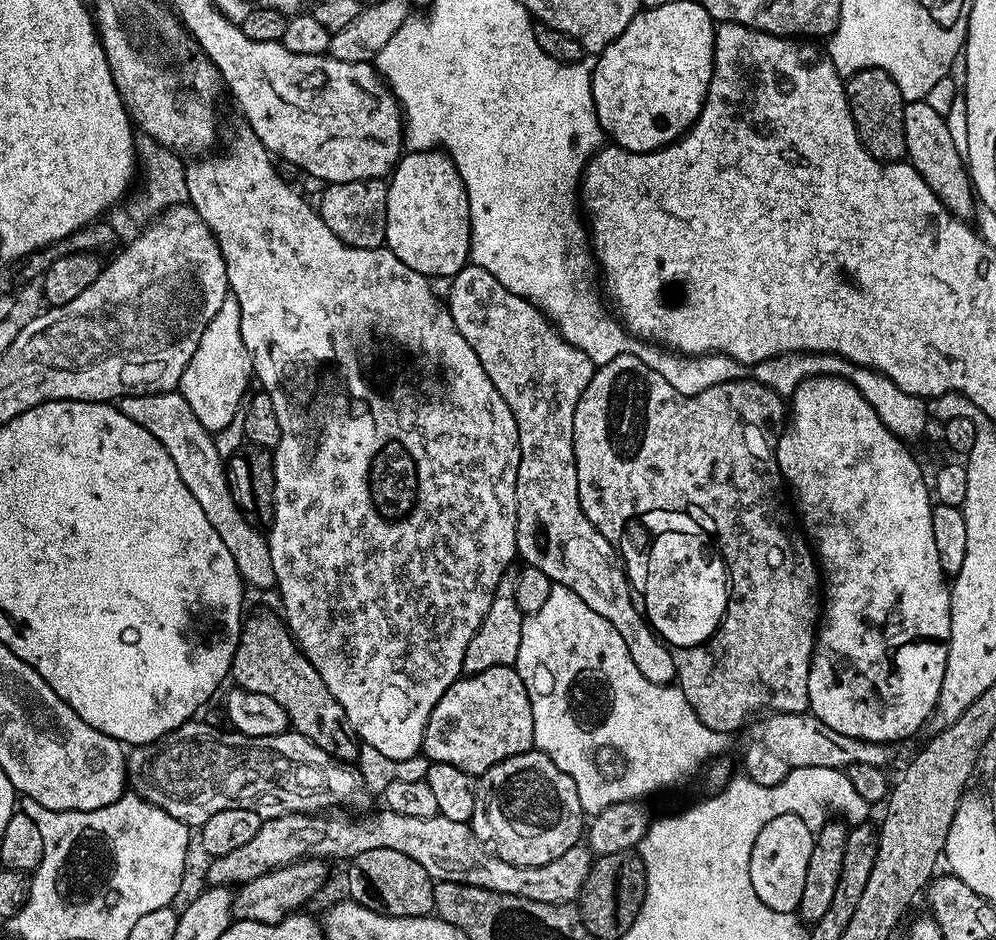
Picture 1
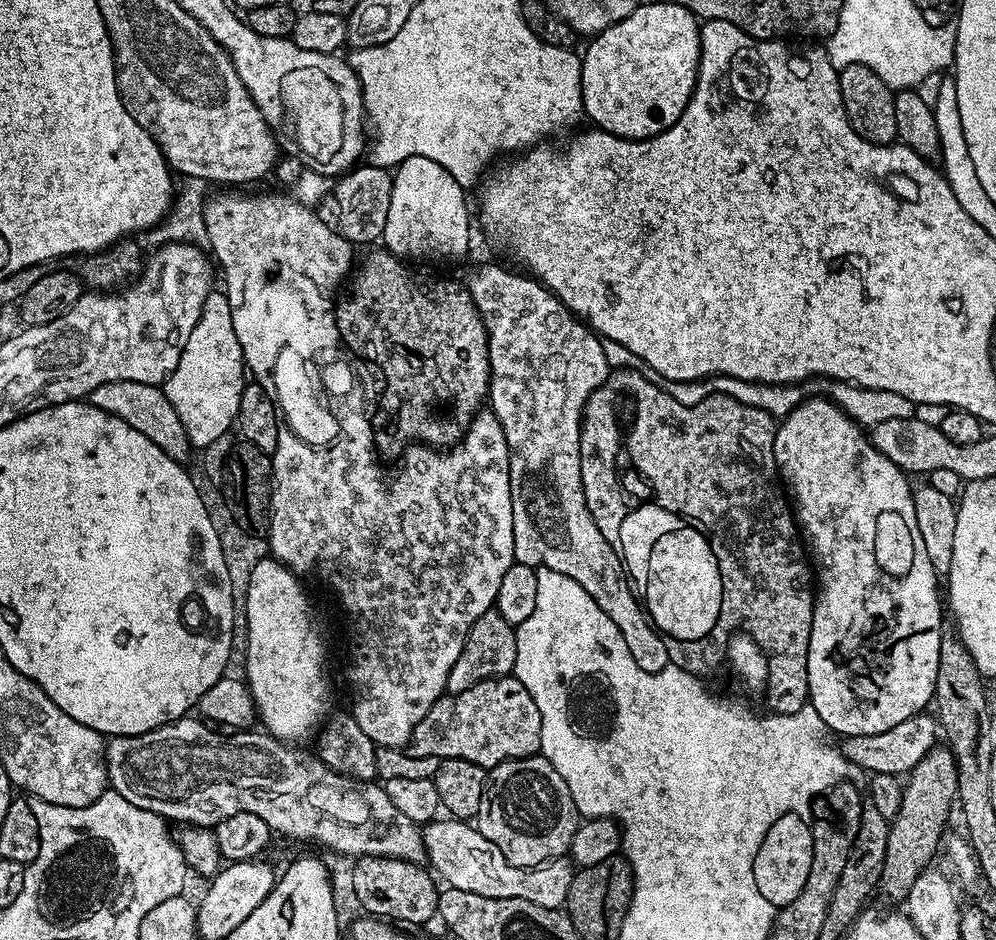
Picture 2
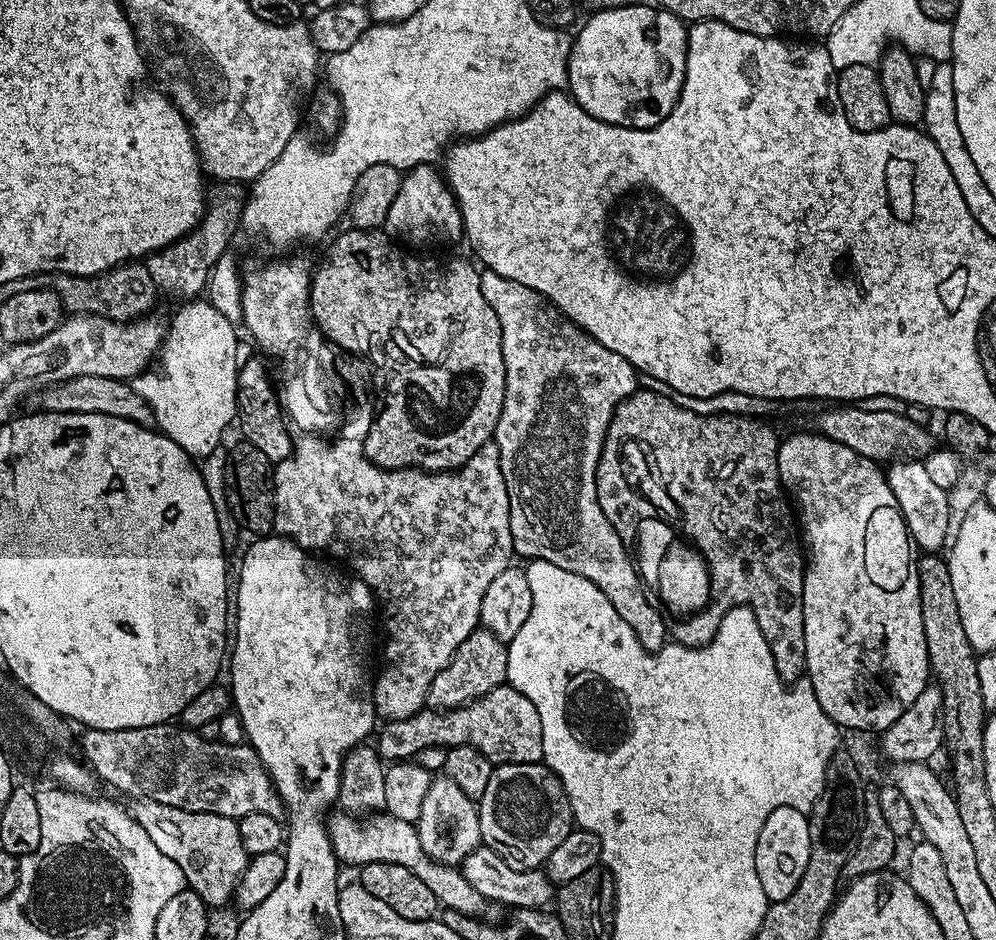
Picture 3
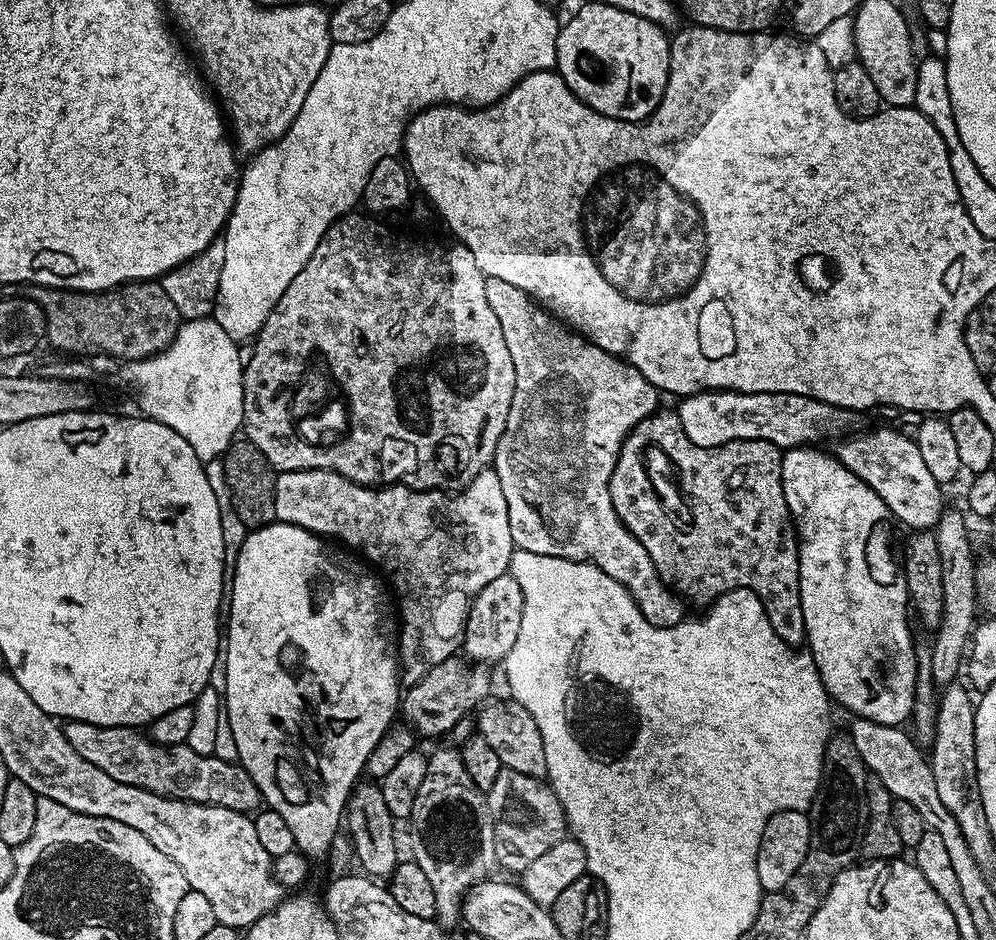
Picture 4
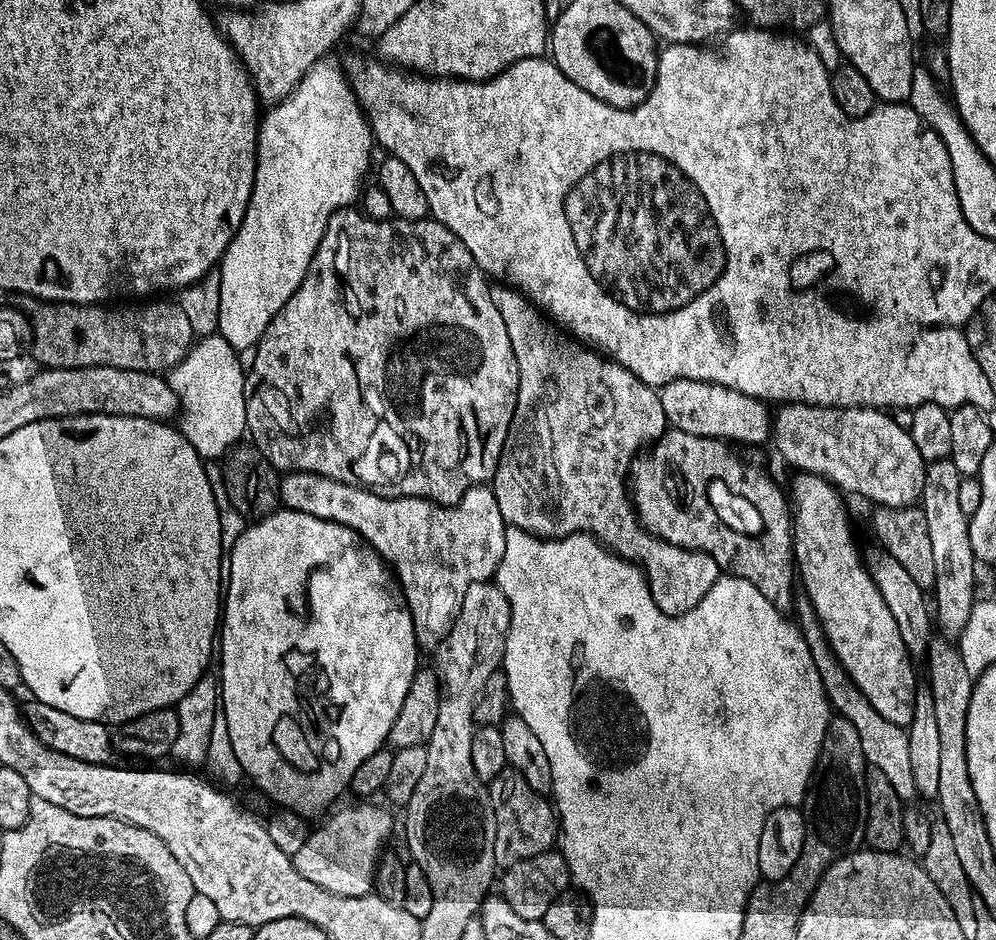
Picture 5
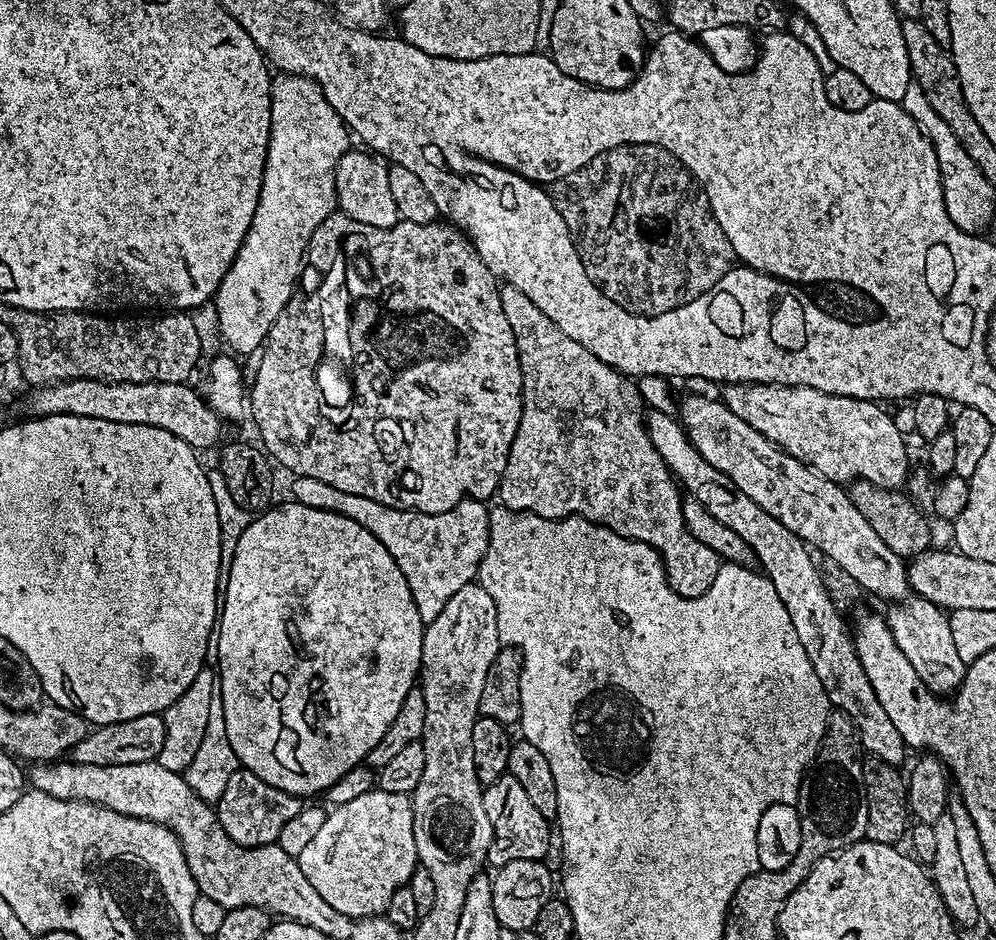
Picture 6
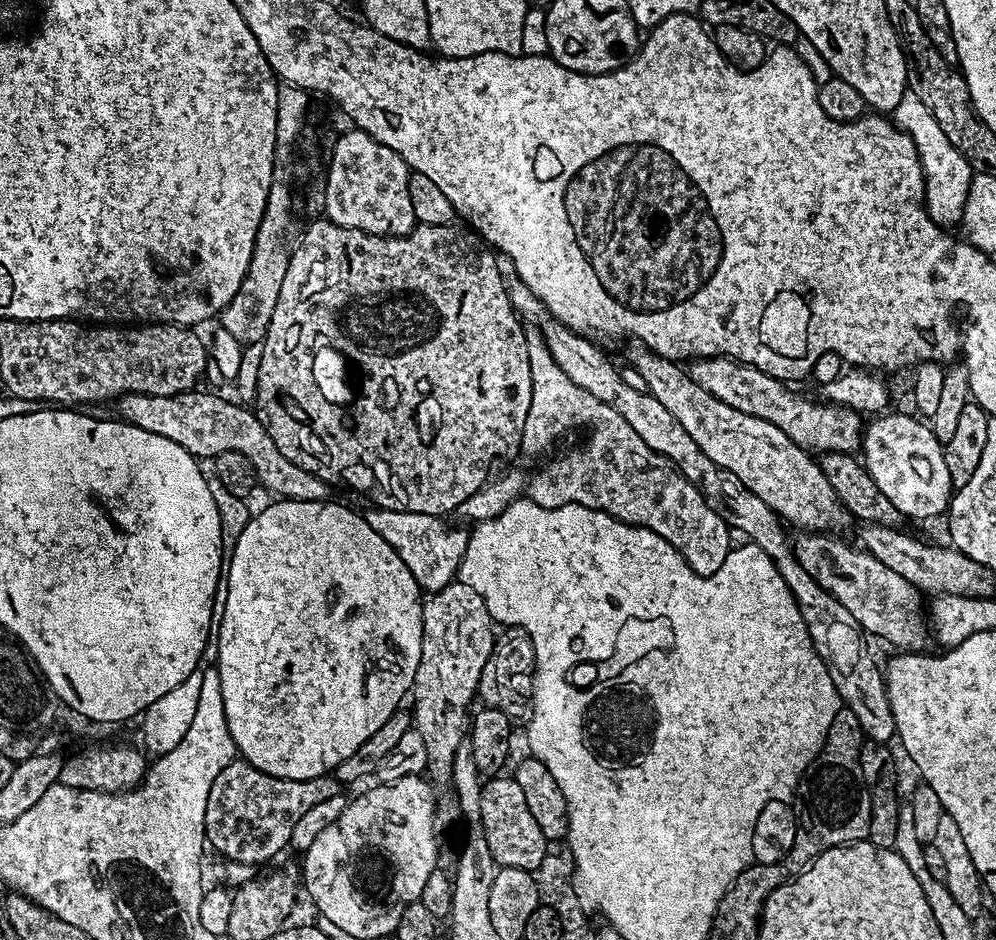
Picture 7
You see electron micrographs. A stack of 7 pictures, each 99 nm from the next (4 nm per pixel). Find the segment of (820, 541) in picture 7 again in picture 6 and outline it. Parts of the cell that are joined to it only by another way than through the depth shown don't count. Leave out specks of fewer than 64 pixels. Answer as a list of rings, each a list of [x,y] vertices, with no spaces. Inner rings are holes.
[[[913,595],[903,602],[893,603],[889,608],[892,609],[886,612],[888,629],[892,631],[894,642],[902,650],[902,654],[906,654],[906,658],[910,658],[910,664],[922,678],[925,689],[932,694],[955,693],[963,682],[965,674],[968,673],[968,665],[962,662],[962,654],[959,646],[956,645],[949,613],[934,602],[925,600],[924,597],[918,595]]]

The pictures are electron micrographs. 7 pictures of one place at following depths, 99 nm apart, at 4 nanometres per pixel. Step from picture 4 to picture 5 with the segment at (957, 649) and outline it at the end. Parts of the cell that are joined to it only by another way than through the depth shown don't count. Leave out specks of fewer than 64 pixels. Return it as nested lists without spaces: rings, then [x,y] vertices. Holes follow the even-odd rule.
[[[952,459],[931,461],[924,469],[924,485],[918,506],[926,514],[926,527],[930,534],[930,547],[934,549],[936,571],[936,604],[934,600],[934,624],[944,638],[958,638],[970,622],[970,610],[978,599],[976,593],[976,568],[978,561],[970,546],[970,517],[962,514],[958,486],[961,482],[958,466]]]

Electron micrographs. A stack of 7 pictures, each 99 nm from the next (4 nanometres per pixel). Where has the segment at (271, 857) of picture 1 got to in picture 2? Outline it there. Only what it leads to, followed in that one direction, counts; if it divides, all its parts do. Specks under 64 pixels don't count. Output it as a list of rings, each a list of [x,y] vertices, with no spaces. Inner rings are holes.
[[[437,818],[423,825],[422,833],[427,863],[441,881],[445,880],[443,883],[447,887],[470,890],[474,894],[482,894],[482,898],[522,898],[526,902],[534,902],[534,906],[547,908],[564,908],[567,905],[574,875],[573,865],[567,859],[550,860],[537,868],[508,864],[494,842],[482,838],[480,831],[471,823],[455,818]]]

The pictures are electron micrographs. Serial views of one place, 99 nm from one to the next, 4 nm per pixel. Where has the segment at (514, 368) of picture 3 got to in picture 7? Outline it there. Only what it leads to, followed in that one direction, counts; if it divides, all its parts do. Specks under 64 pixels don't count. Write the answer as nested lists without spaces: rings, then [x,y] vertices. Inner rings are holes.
[[[529,331],[527,337],[532,393],[530,394],[530,414],[526,414],[526,426],[520,439],[521,449],[525,453],[527,451],[540,452],[547,444],[554,443],[563,432],[568,432],[571,428],[589,428],[592,431],[588,436],[588,444],[582,445],[577,452],[572,452],[569,456],[560,456],[557,460],[550,461],[545,468],[538,469],[533,476],[527,477],[527,499],[533,500],[538,506],[547,508],[557,508],[567,504],[597,508],[627,524],[654,530],[654,534],[666,538],[666,542],[670,542],[670,546],[674,546],[674,550],[682,554],[682,558],[699,576],[709,576],[717,572],[722,562],[726,562],[734,544],[733,533],[728,523],[704,501],[702,493],[667,458],[650,450],[650,446],[646,446],[646,442],[642,442],[642,438],[634,434],[626,418],[619,416],[610,406],[598,402],[598,398],[582,390],[582,386],[574,386],[574,382],[570,382],[570,378],[562,374],[562,370],[548,353],[548,347],[544,345],[544,337],[539,331]]]

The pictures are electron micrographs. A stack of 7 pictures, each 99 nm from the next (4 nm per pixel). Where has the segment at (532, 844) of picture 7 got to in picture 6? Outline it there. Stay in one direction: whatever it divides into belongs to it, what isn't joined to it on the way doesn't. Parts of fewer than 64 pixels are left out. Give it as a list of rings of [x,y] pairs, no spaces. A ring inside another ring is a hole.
[[[505,774],[484,788],[484,805],[492,827],[492,845],[488,851],[488,864],[499,866],[519,860],[544,860],[548,847],[554,844],[554,832],[548,829],[549,817],[543,816],[530,802],[526,786],[510,774]]]

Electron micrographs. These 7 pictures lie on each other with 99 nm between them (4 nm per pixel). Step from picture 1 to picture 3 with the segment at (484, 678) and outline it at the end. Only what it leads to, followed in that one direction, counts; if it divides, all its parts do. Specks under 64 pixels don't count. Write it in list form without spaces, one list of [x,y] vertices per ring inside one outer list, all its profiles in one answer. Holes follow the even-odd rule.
[[[505,682],[490,694],[471,700],[461,708],[421,710],[401,720],[390,720],[379,729],[378,751],[385,761],[408,762],[427,747],[474,746],[482,750],[493,766],[497,764],[539,764],[542,754],[542,718],[526,694]]]

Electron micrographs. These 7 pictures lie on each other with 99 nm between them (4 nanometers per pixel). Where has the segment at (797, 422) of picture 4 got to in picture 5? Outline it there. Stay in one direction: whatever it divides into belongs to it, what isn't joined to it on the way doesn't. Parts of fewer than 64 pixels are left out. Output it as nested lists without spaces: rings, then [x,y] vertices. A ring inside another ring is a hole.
[[[674,379],[661,385],[658,394],[669,425],[681,435],[695,436],[698,440],[734,440],[752,446],[768,442],[771,437],[773,413],[768,413],[769,405],[756,396],[742,394],[718,383],[694,379]]]

